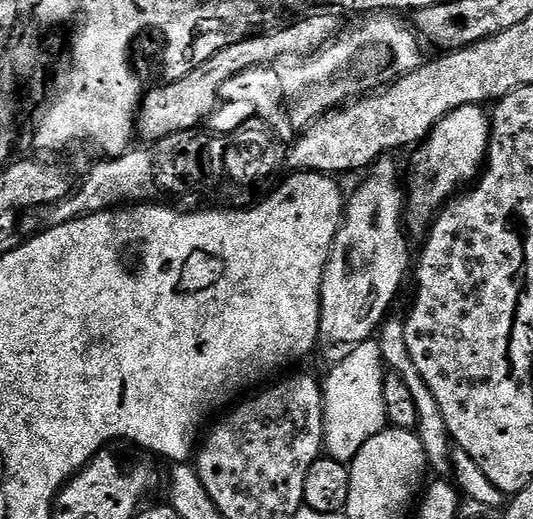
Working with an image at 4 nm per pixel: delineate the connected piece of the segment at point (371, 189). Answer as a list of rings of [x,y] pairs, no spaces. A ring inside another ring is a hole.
[[[381,157],[364,177],[360,188],[347,196],[344,218],[320,286],[320,334],[323,342],[343,349],[367,344],[381,330],[404,283],[404,274],[410,271],[406,187],[400,184],[400,171],[392,157]]]

